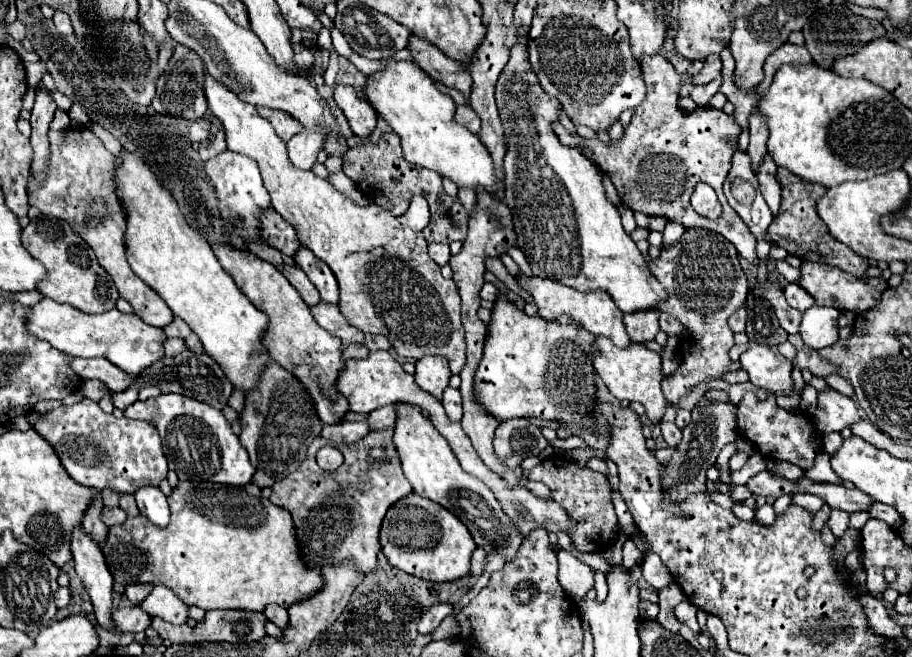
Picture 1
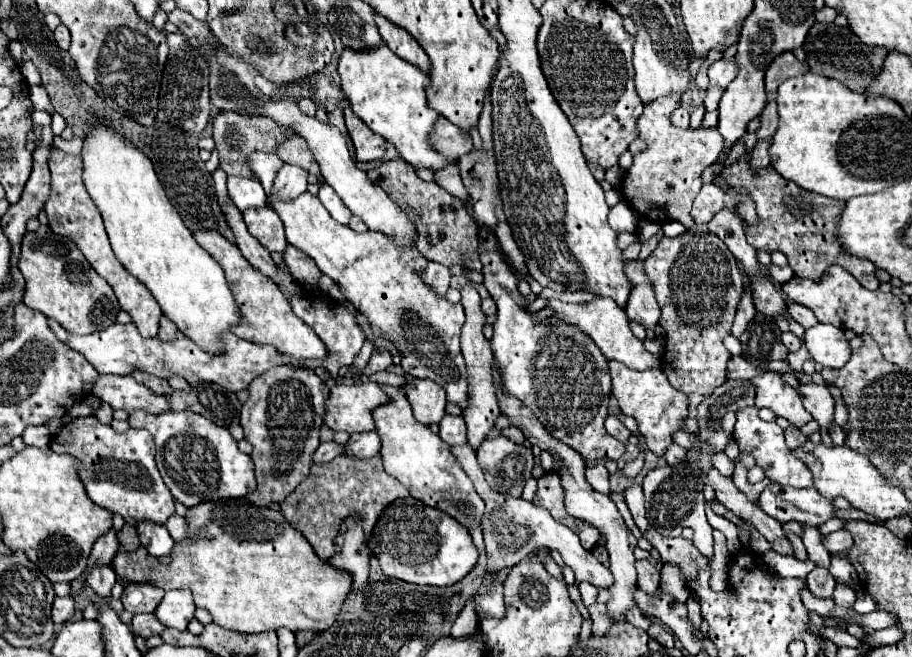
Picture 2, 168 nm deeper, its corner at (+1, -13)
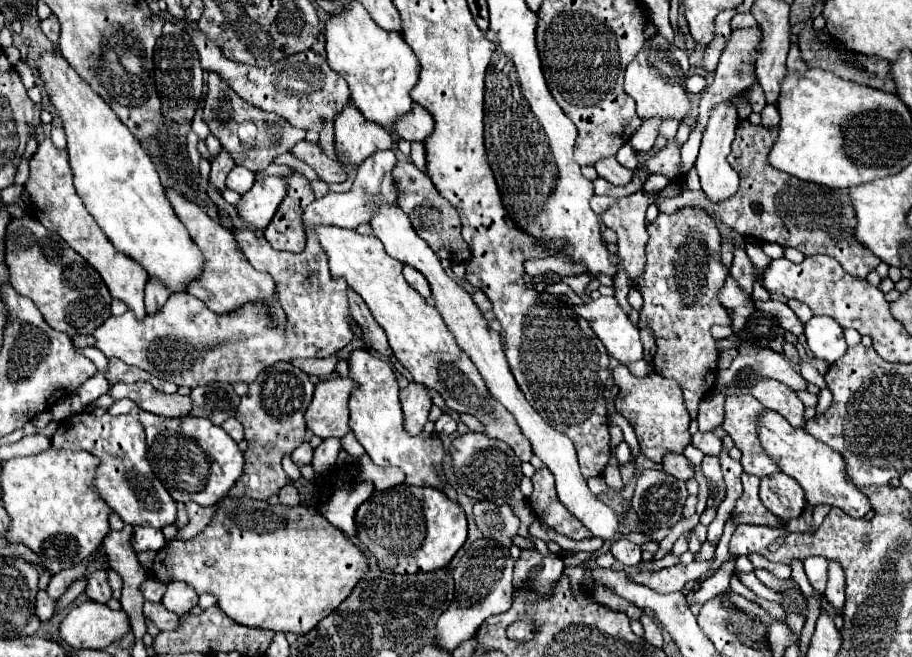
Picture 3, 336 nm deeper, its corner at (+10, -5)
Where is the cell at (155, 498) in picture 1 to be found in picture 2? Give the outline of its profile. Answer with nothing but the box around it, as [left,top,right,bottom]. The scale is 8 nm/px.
[137,521,173,557]

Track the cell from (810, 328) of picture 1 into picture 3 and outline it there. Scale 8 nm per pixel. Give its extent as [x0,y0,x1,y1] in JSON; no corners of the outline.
[804,315,848,363]

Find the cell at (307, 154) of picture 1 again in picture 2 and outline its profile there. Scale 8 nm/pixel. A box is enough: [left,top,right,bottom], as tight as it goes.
[273,163,307,199]

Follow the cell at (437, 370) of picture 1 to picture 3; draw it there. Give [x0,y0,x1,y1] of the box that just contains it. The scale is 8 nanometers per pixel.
[400,383,432,435]

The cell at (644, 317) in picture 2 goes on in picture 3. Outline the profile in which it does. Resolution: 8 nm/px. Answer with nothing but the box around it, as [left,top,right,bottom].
[602,181,686,283]

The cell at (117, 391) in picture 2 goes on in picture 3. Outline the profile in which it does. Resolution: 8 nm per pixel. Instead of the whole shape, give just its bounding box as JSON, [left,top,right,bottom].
[110,381,192,417]

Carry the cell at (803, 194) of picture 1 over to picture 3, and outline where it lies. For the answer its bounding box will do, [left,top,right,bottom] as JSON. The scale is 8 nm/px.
[658,119,880,277]

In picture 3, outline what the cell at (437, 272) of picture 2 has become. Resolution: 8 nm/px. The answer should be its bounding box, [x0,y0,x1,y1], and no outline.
[402,265,430,297]

